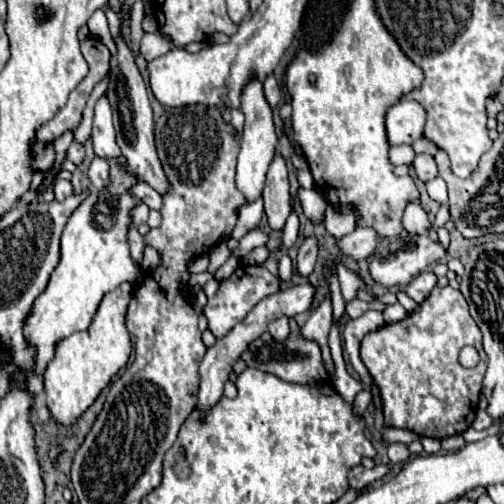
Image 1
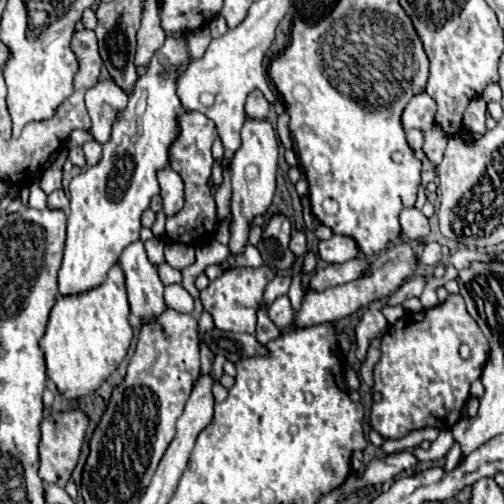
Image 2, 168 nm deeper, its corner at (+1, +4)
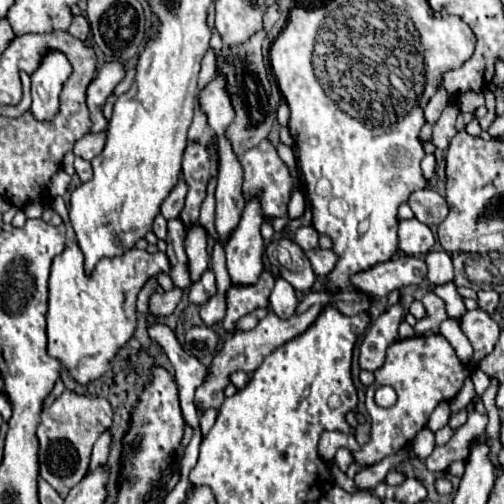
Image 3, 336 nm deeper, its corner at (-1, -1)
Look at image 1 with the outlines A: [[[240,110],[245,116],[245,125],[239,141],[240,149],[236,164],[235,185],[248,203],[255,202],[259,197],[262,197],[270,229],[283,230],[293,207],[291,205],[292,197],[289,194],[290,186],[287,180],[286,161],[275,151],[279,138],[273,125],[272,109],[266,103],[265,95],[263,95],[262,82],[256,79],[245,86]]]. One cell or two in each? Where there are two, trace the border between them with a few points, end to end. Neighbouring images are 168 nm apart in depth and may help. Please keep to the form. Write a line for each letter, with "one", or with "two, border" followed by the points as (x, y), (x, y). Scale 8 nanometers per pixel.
A: two, border (276, 153), (272, 157), (265, 174), (264, 186), (261, 192), (262, 196)

